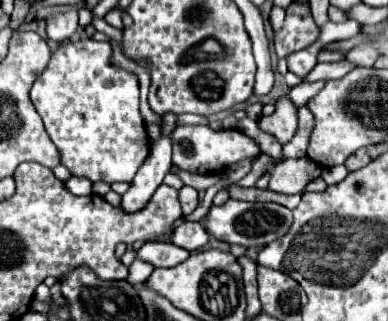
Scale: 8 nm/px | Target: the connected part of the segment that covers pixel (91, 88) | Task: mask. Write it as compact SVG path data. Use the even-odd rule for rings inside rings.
M77 41L63 43L51 57L43 75L31 89L31 101L41 115L45 129L57 149L61 151L61 163L79 177L91 181L133 181L137 169L149 155L149 137L139 113L139 79L113 63L113 47L109 41Z

